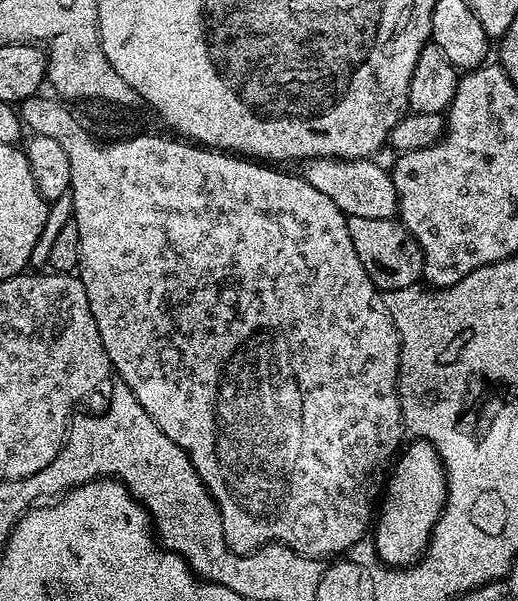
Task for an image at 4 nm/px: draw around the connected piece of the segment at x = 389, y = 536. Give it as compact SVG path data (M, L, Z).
M407 442L406 452L404 447L393 460L372 527L374 549L387 567L408 567L417 563L425 555L436 521L446 508L446 470L442 467L442 458L431 443L410 442L414 443Z

